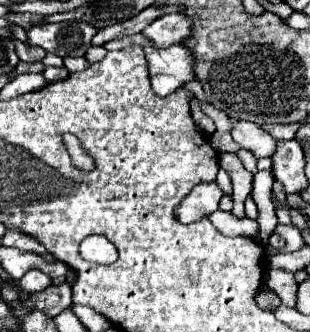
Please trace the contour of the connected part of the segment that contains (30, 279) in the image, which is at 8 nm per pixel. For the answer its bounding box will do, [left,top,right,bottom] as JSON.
[17,270,51,292]

